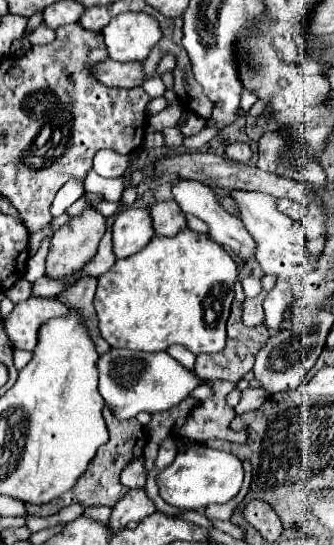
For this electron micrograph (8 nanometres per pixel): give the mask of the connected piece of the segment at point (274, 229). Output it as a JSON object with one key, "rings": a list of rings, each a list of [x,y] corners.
{"rings":[[[229,191],[229,197],[235,201],[241,221],[245,229],[251,233],[251,237],[257,243],[257,261],[261,263],[261,269],[265,275],[275,275],[277,283],[267,295],[263,307],[265,307],[265,325],[275,333],[279,331],[279,325],[283,321],[283,311],[293,303],[291,287],[303,277],[303,273],[309,273],[315,269],[315,263],[311,261],[305,247],[299,243],[299,235],[293,227],[293,221],[279,213],[277,199],[265,193],[253,193],[253,191]]]}

